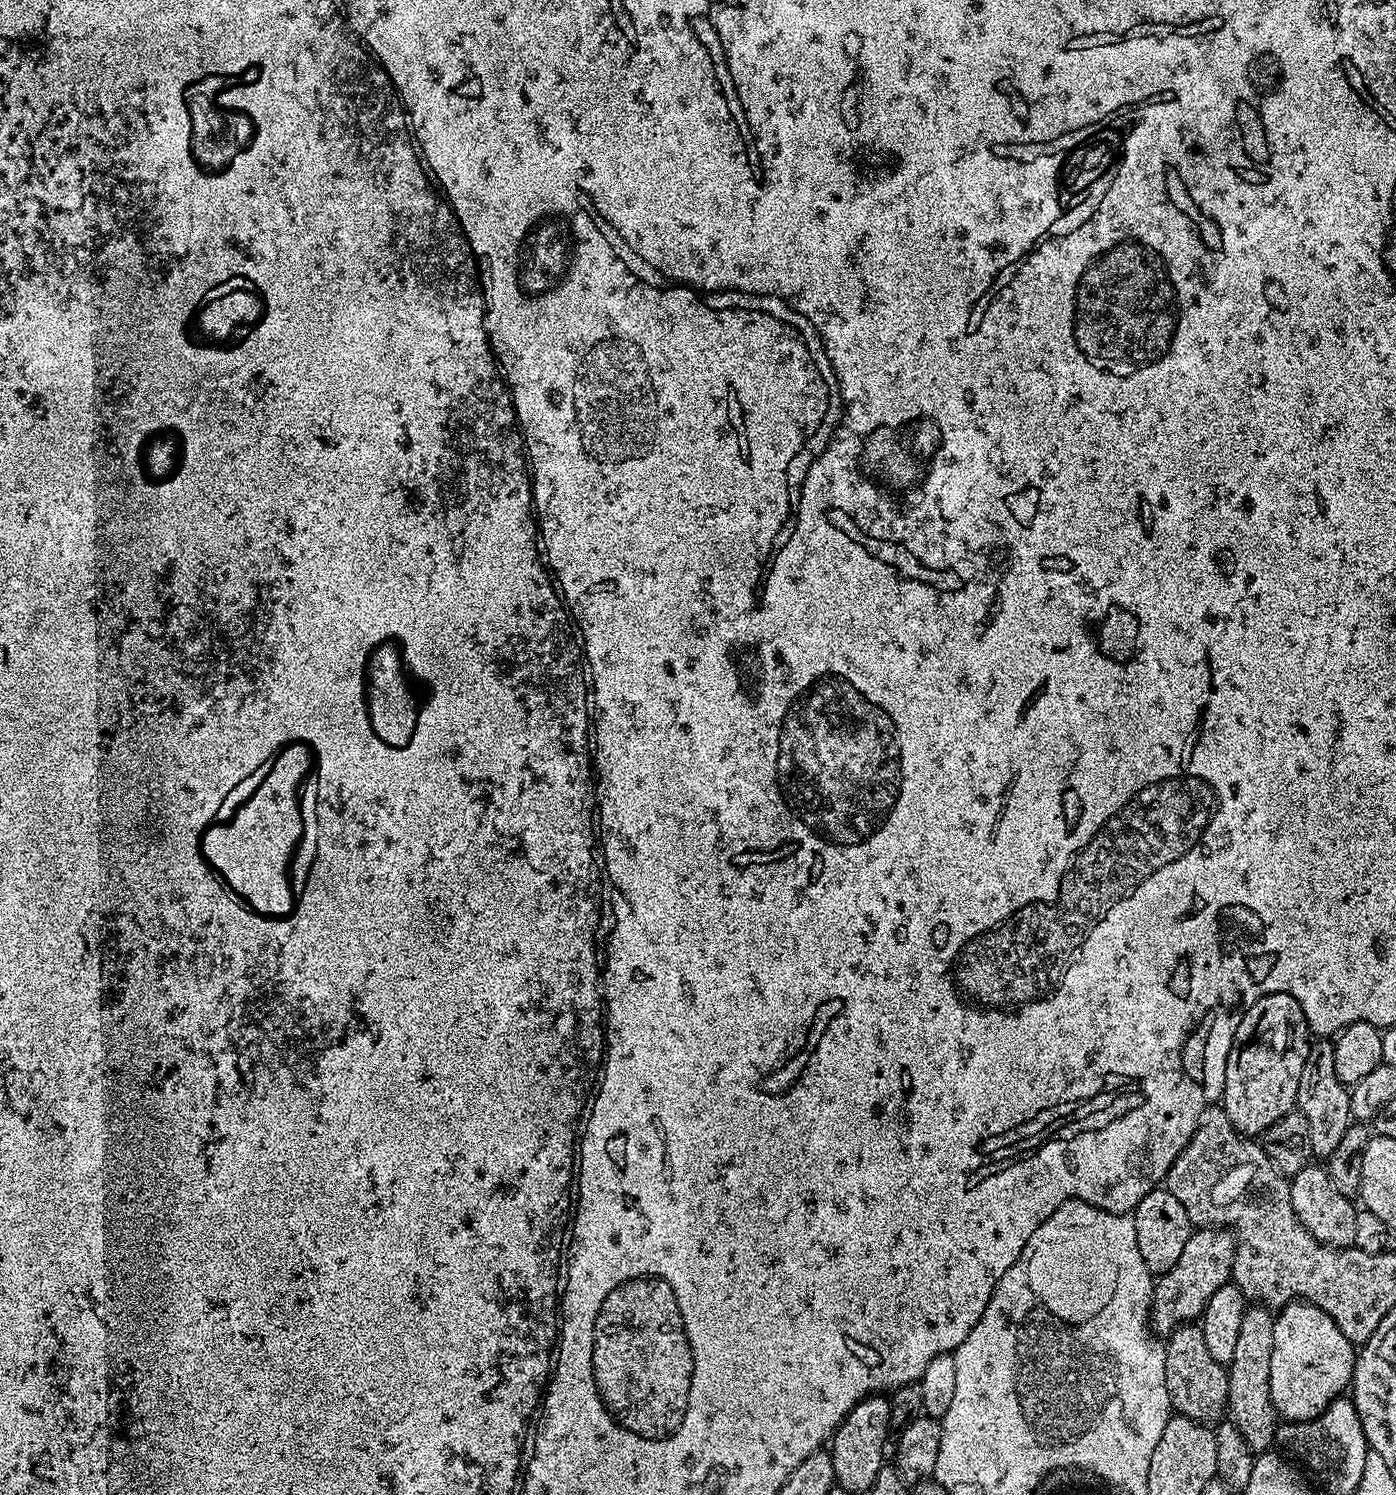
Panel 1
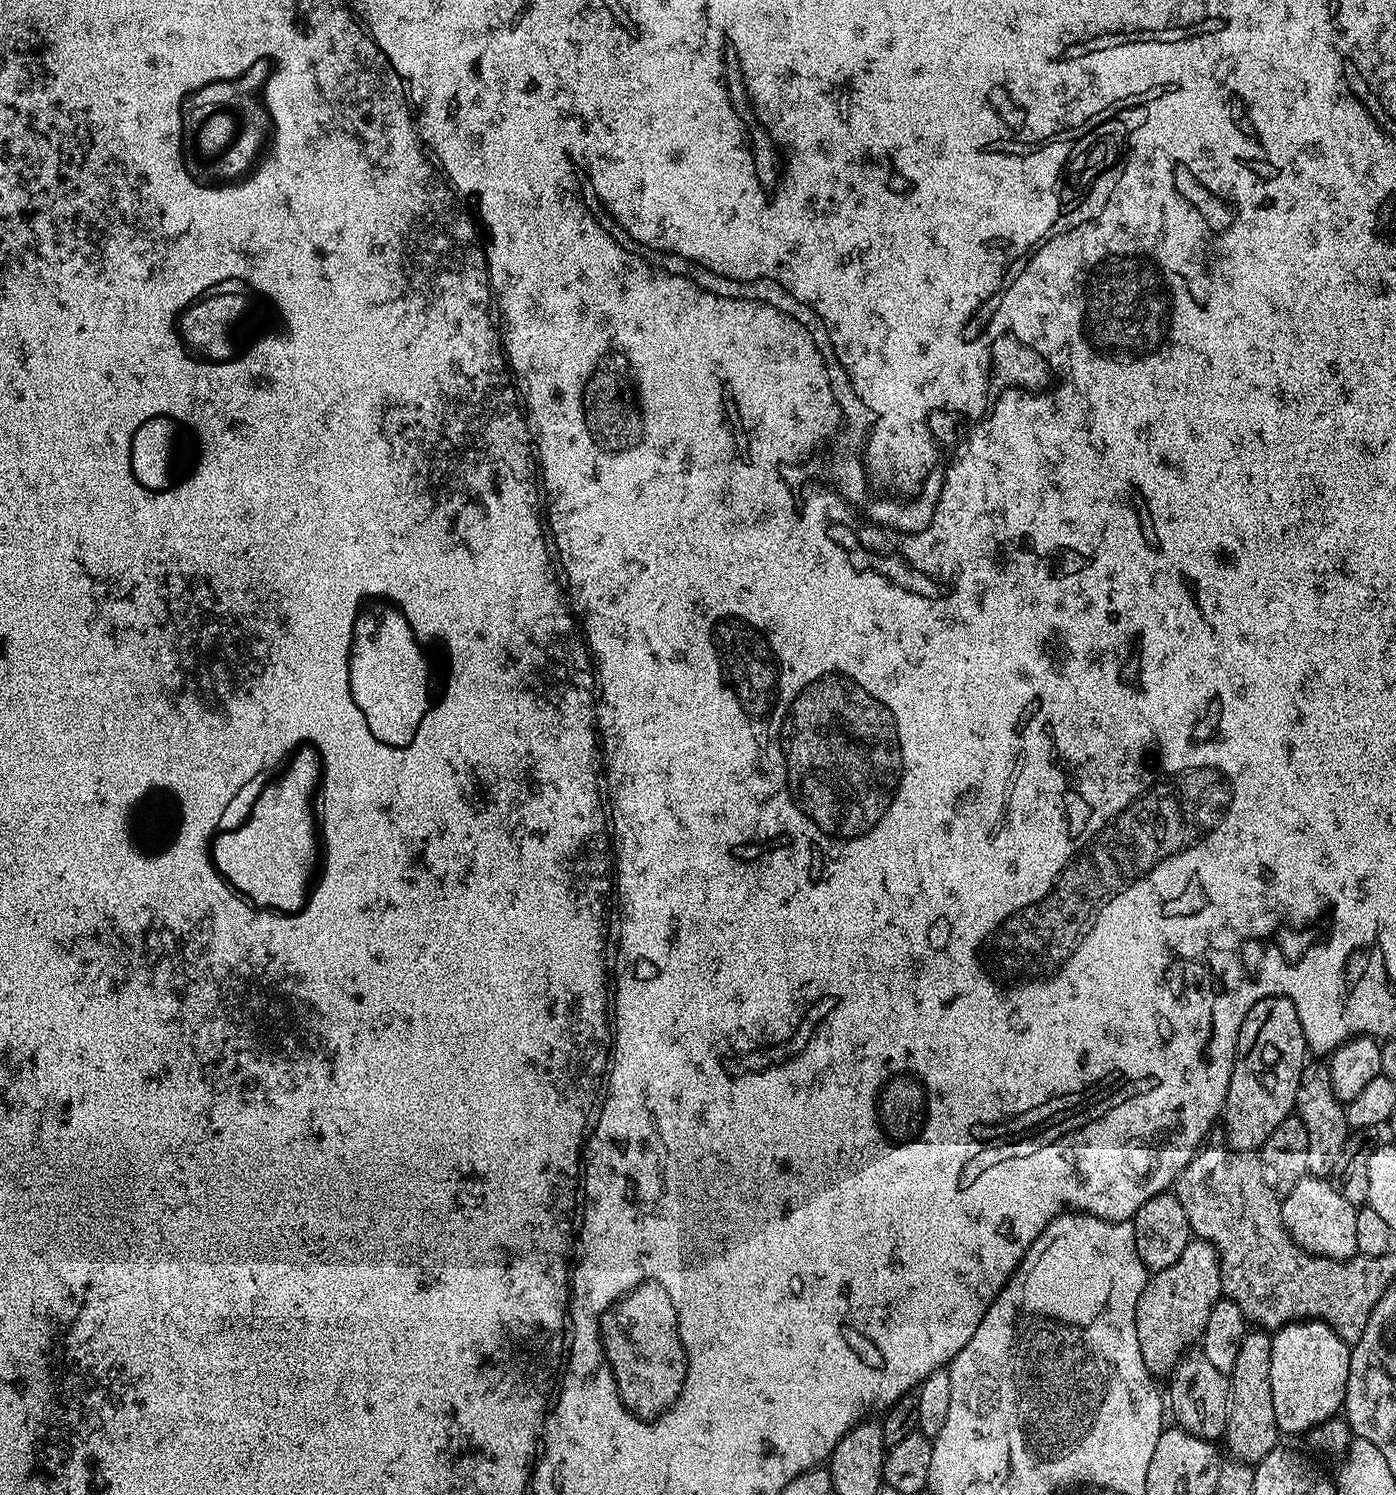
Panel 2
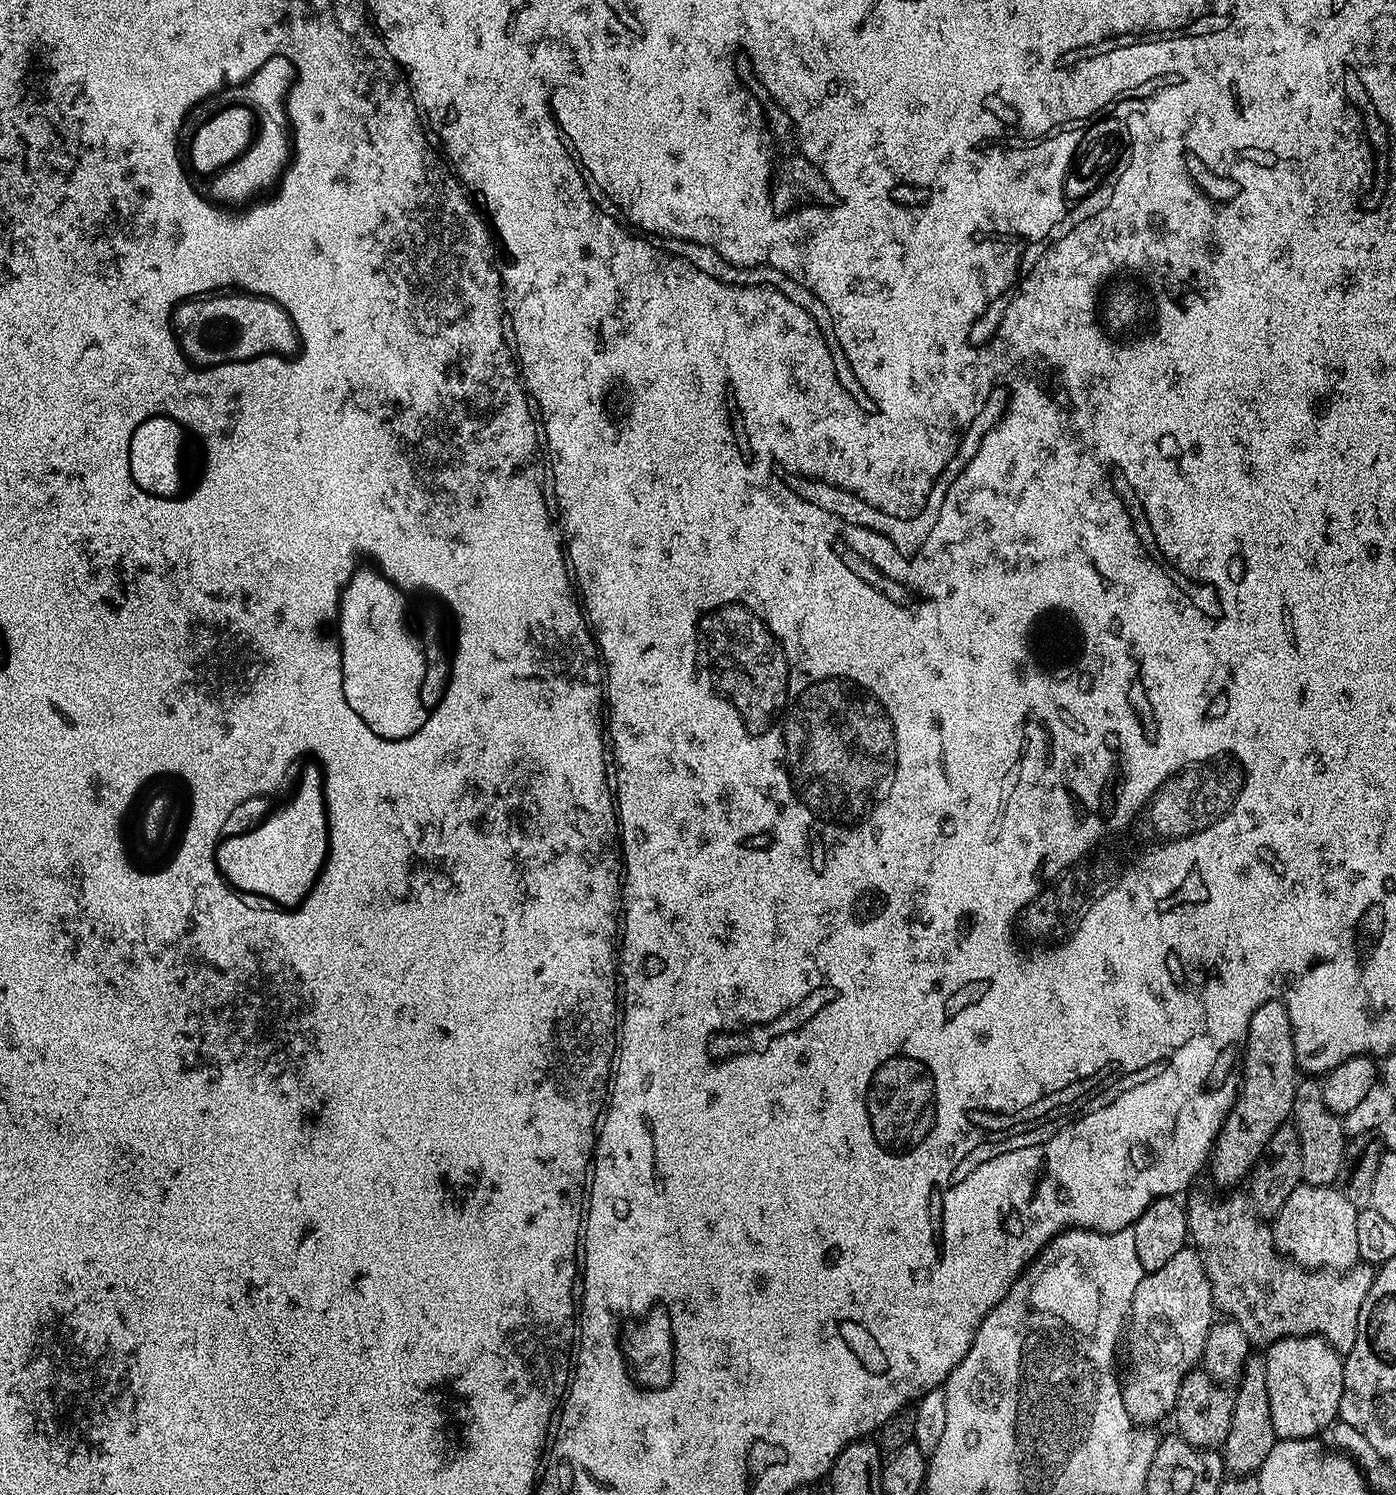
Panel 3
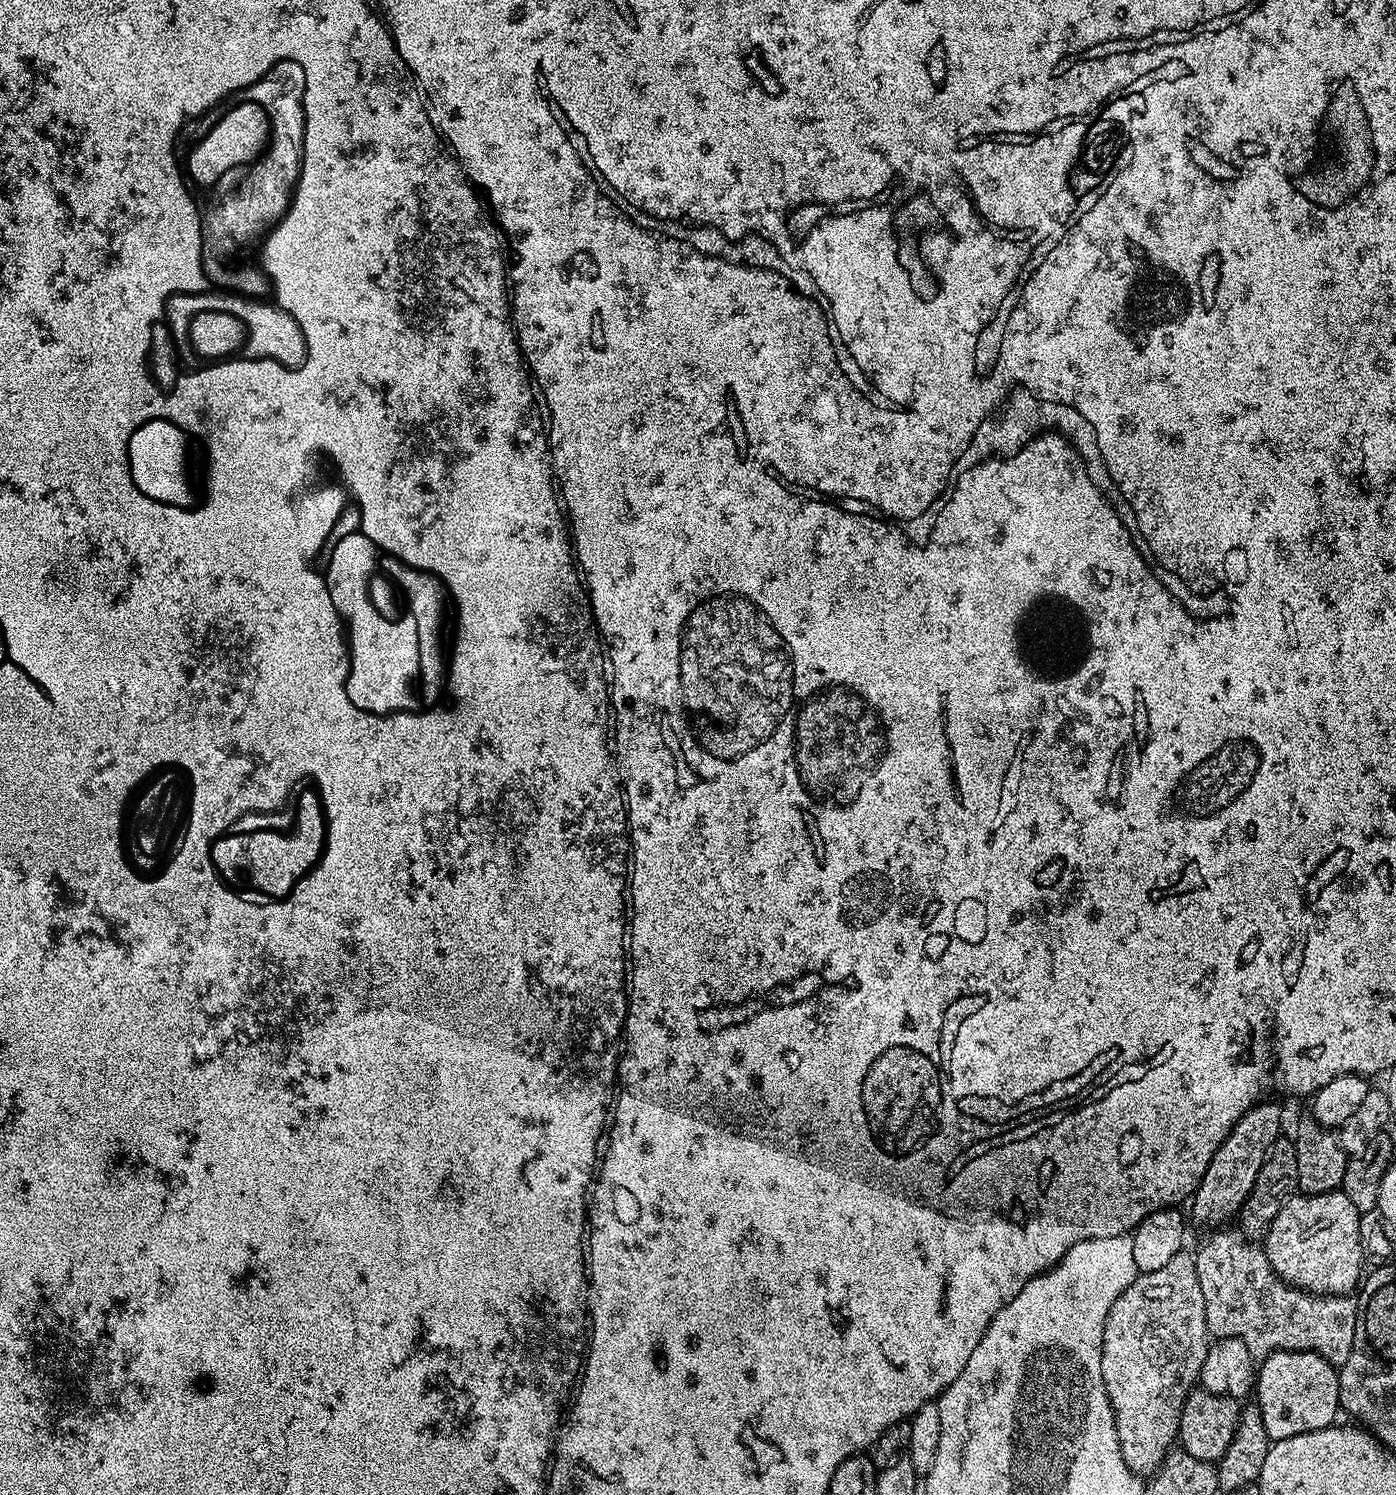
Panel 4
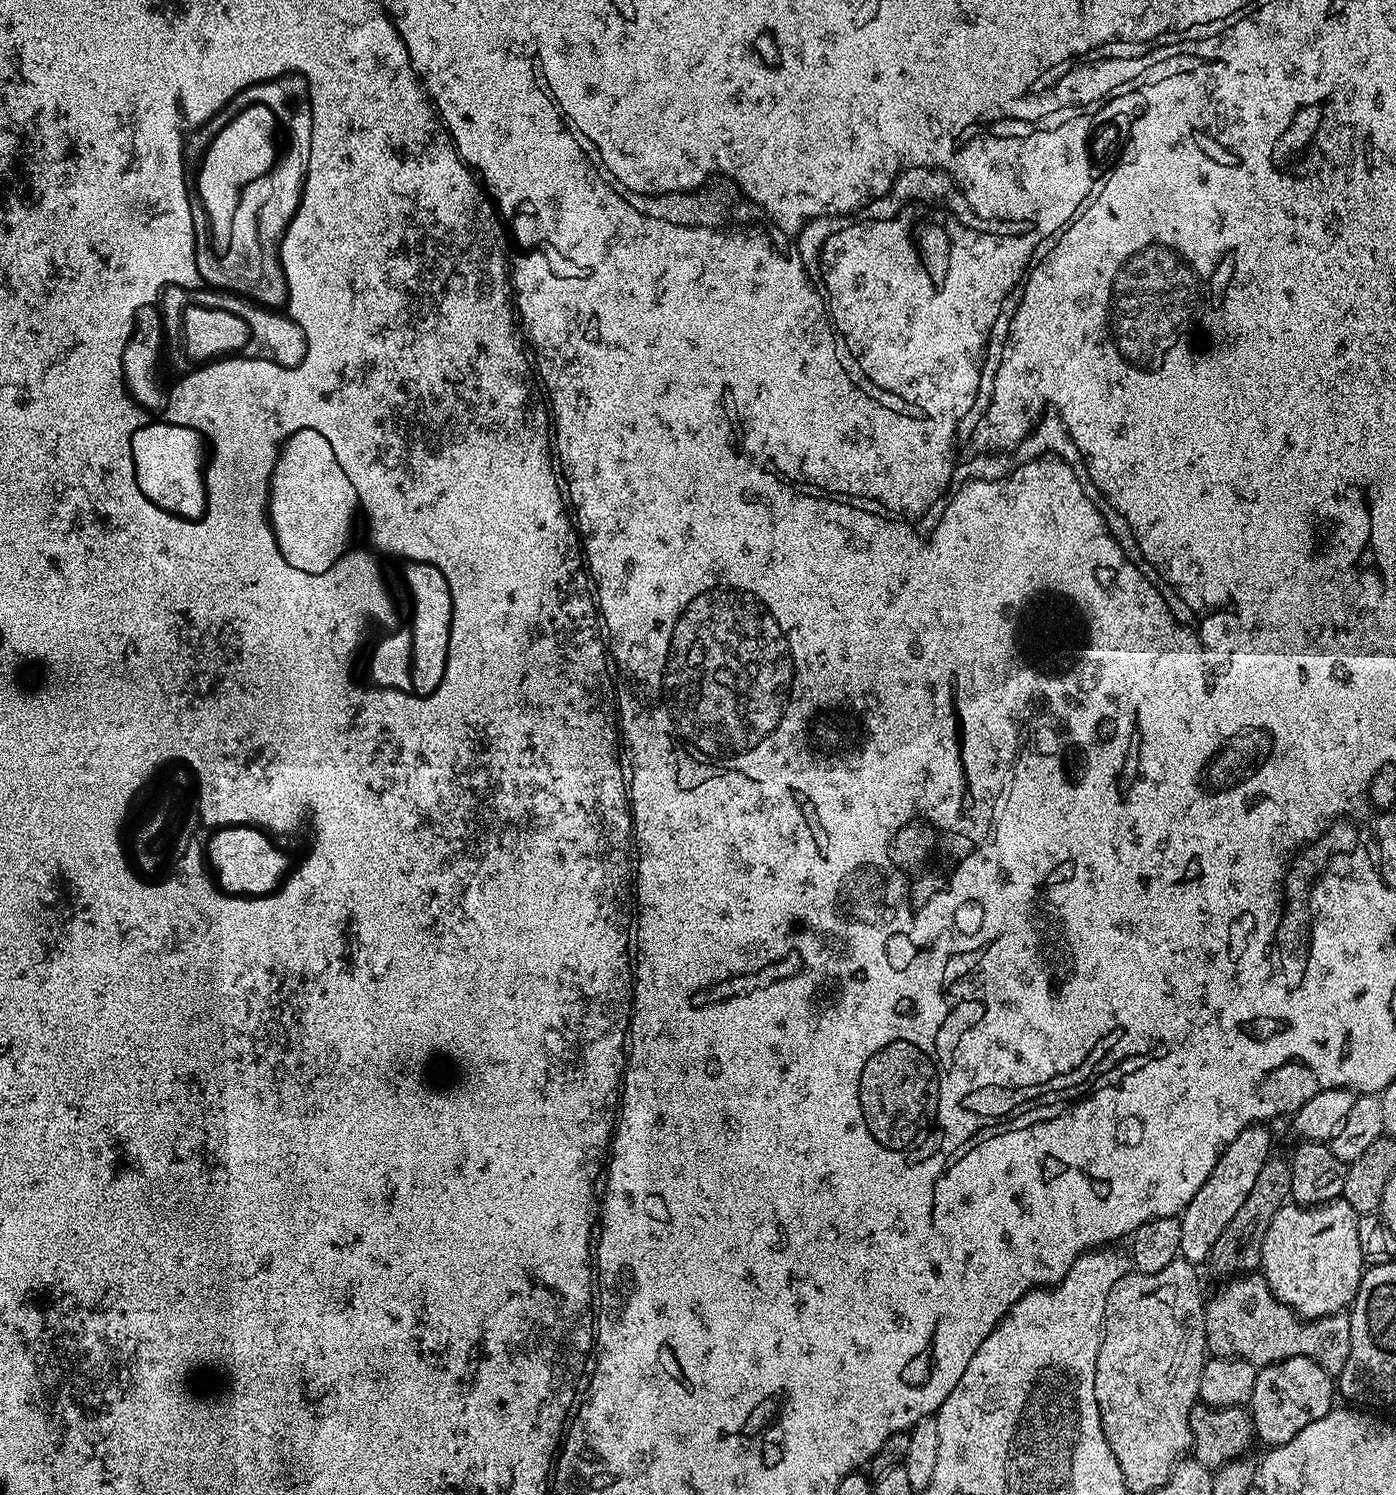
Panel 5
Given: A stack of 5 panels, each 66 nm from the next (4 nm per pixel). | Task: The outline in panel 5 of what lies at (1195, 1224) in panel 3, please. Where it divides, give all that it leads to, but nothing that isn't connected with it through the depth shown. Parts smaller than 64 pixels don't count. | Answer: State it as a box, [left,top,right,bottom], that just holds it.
[1204,1275,1350,1377]

